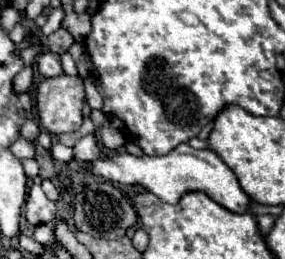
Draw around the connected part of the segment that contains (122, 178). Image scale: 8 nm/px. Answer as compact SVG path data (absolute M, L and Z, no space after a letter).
M182 143L162 157L150 157L150 155L134 157L130 153L110 153L110 157L102 155L98 161L90 163L90 167L96 175L108 181L126 183L126 185L142 185L144 189L148 189L150 193L154 193L166 203L178 203L180 195L184 195L186 191L202 191L212 201L216 201L218 205L222 205L224 209L232 213L248 213L250 197L244 193L236 175L230 171L230 167L212 149L198 151Z

